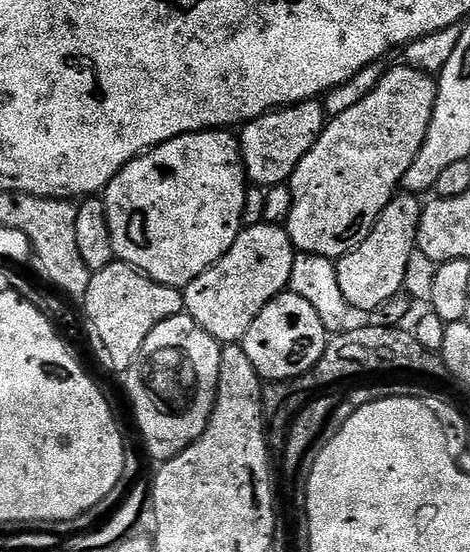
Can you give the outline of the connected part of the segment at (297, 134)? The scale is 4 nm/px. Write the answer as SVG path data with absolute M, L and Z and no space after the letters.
M307 101L304 103L293 103L291 107L284 107L276 111L270 111L266 115L254 119L251 123L241 128L240 146L242 149L242 167L246 170L246 178L253 186L259 188L275 187L281 183L289 184L294 176L294 170L300 165L300 161L316 145L321 137L322 131L326 128L328 116L323 104L318 101Z

